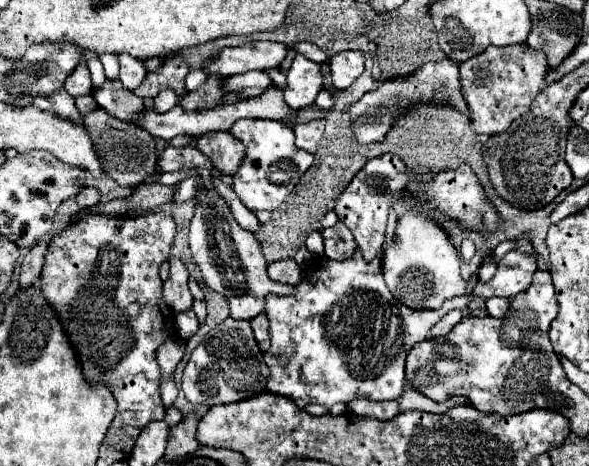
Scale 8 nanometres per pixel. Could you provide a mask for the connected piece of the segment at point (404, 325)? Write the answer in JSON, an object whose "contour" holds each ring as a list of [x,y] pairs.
{"contour":[[[355,249],[355,253],[349,259],[343,259],[343,261],[327,259],[325,263],[321,263],[321,267],[317,267],[317,271],[311,271],[311,269],[305,271],[293,295],[279,297],[271,293],[265,297],[265,315],[269,319],[269,335],[271,335],[271,347],[265,353],[265,363],[271,369],[271,379],[267,383],[267,389],[271,393],[293,399],[297,407],[301,409],[311,403],[331,407],[335,403],[347,405],[355,399],[371,399],[371,401],[397,399],[403,393],[403,385],[405,385],[407,353],[411,351],[415,343],[429,339],[429,329],[447,311],[465,309],[471,301],[471,295],[473,297],[481,295],[483,299],[501,295],[501,297],[511,299],[531,285],[535,271],[537,271],[535,255],[523,255],[523,253],[511,251],[499,263],[497,275],[491,279],[489,285],[479,283],[471,293],[447,301],[441,309],[415,311],[399,303],[387,289],[387,283],[383,279],[383,253],[379,253],[373,261],[365,261],[361,251]]]}

